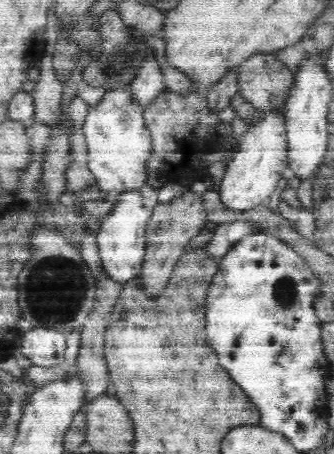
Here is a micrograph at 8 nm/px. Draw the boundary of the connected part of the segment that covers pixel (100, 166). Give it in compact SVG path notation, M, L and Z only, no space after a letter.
M133 80L124 86L104 92L102 100L89 104L82 126L88 148L88 167L101 198L116 202L126 192L139 190L147 185L150 169L148 164L153 156L153 137L145 124L146 105L133 95Z

